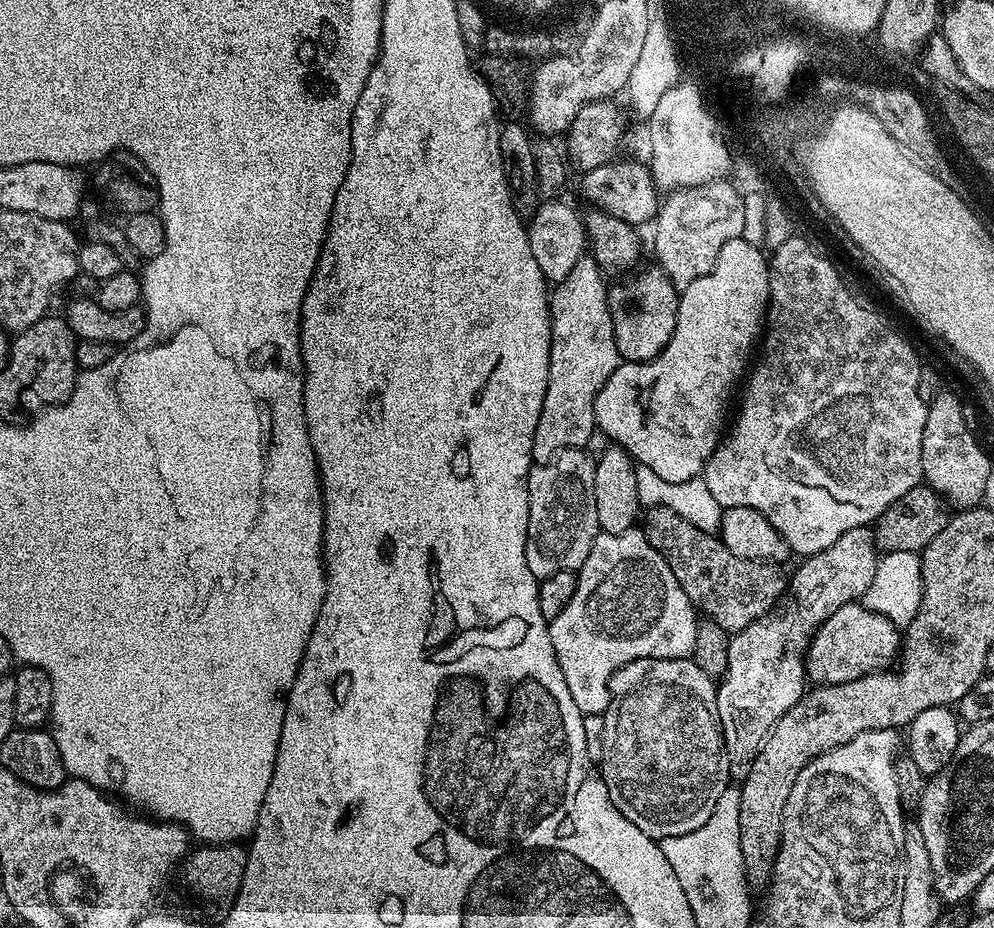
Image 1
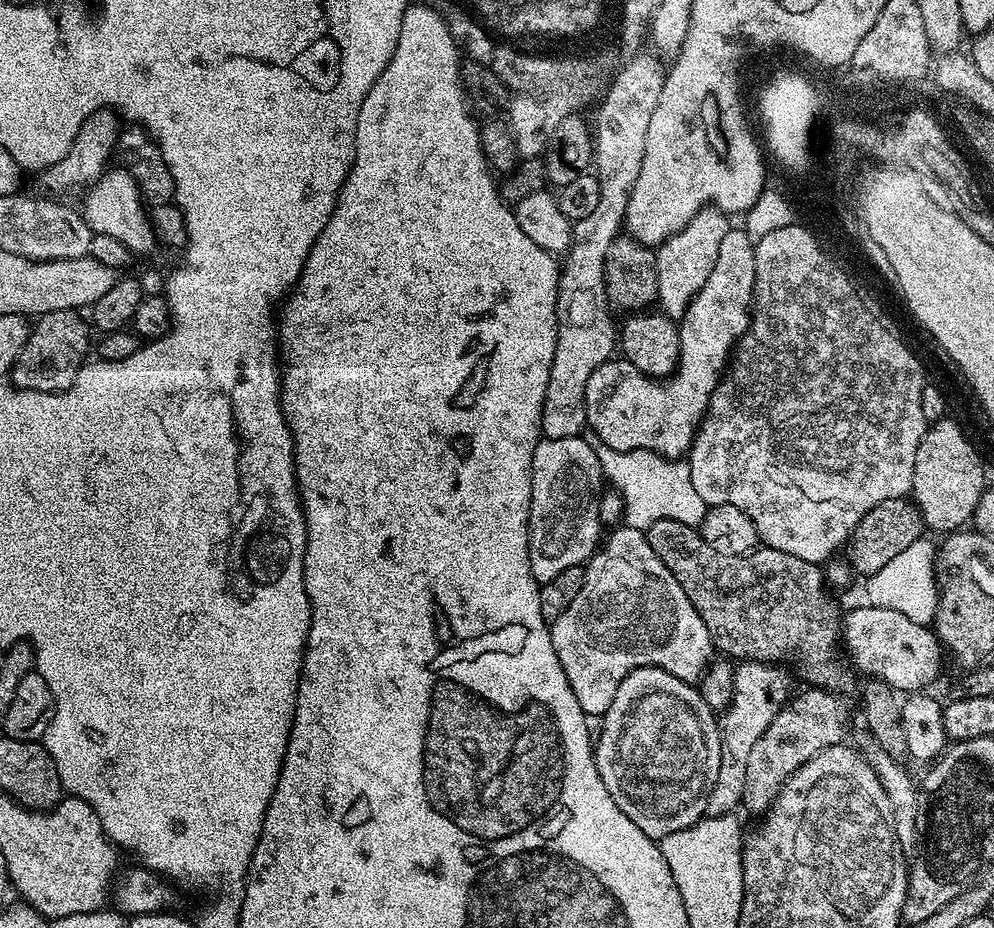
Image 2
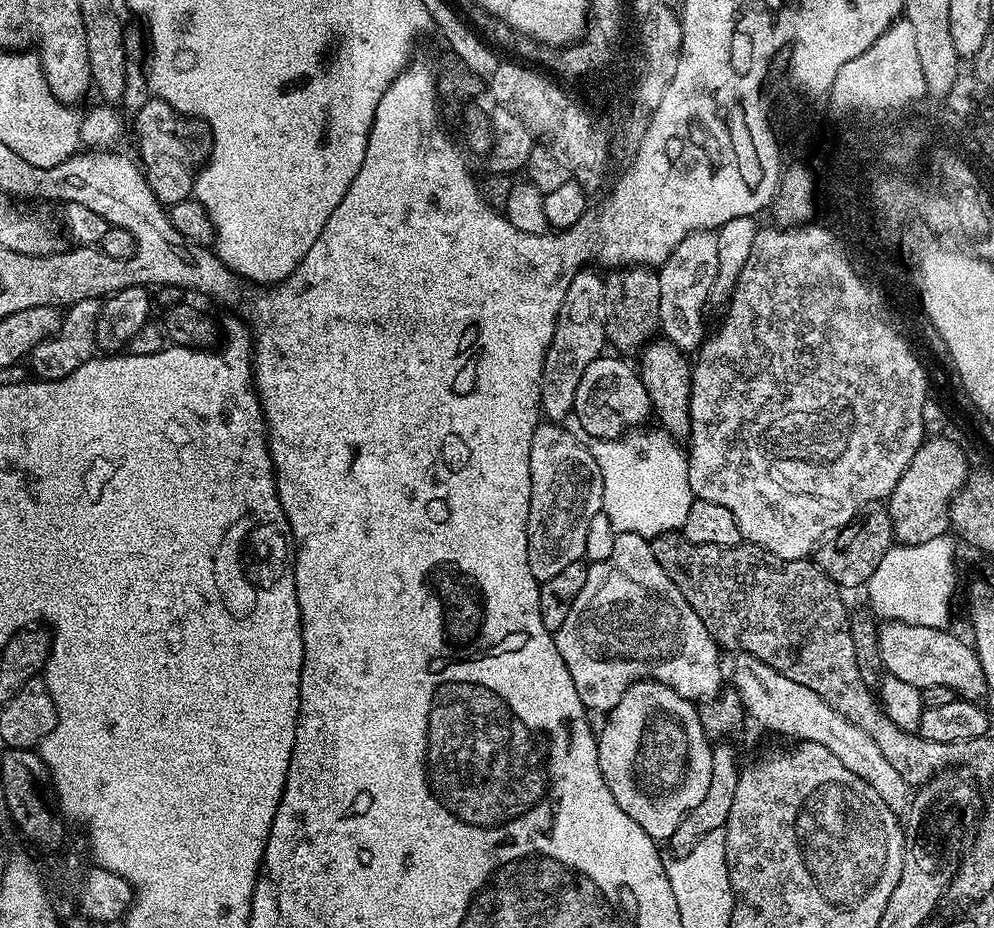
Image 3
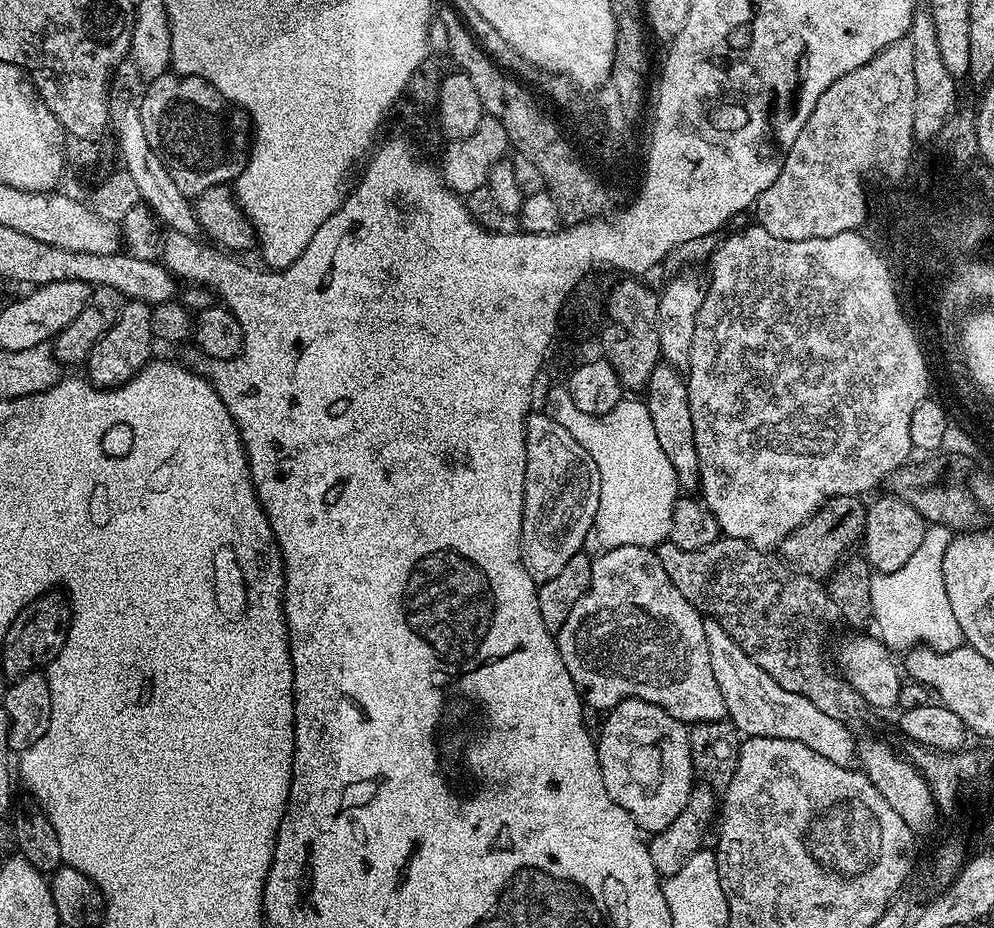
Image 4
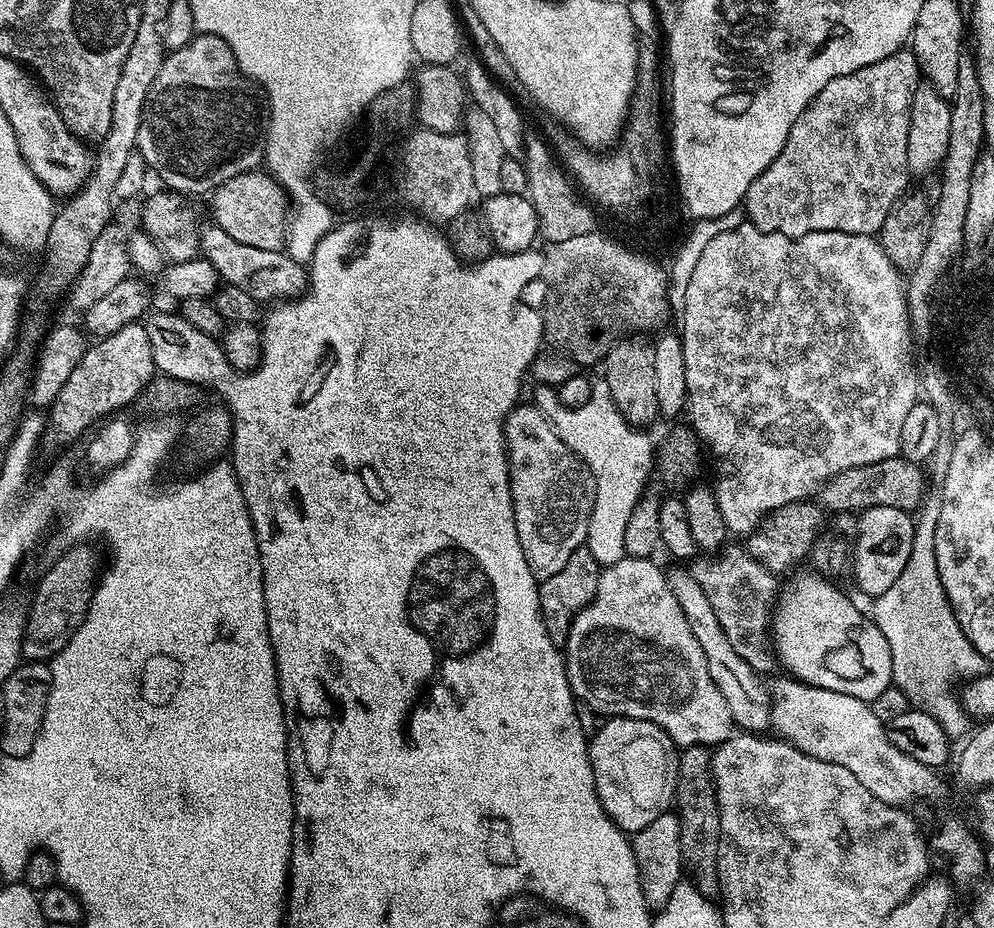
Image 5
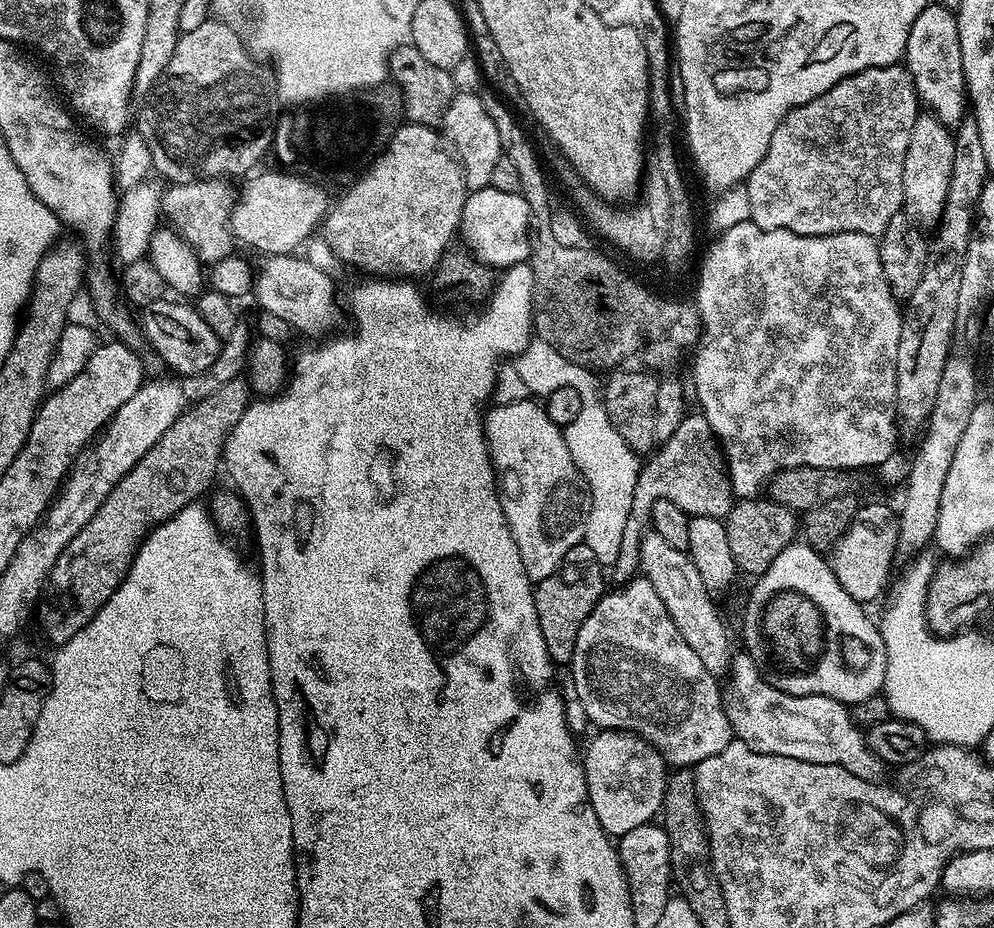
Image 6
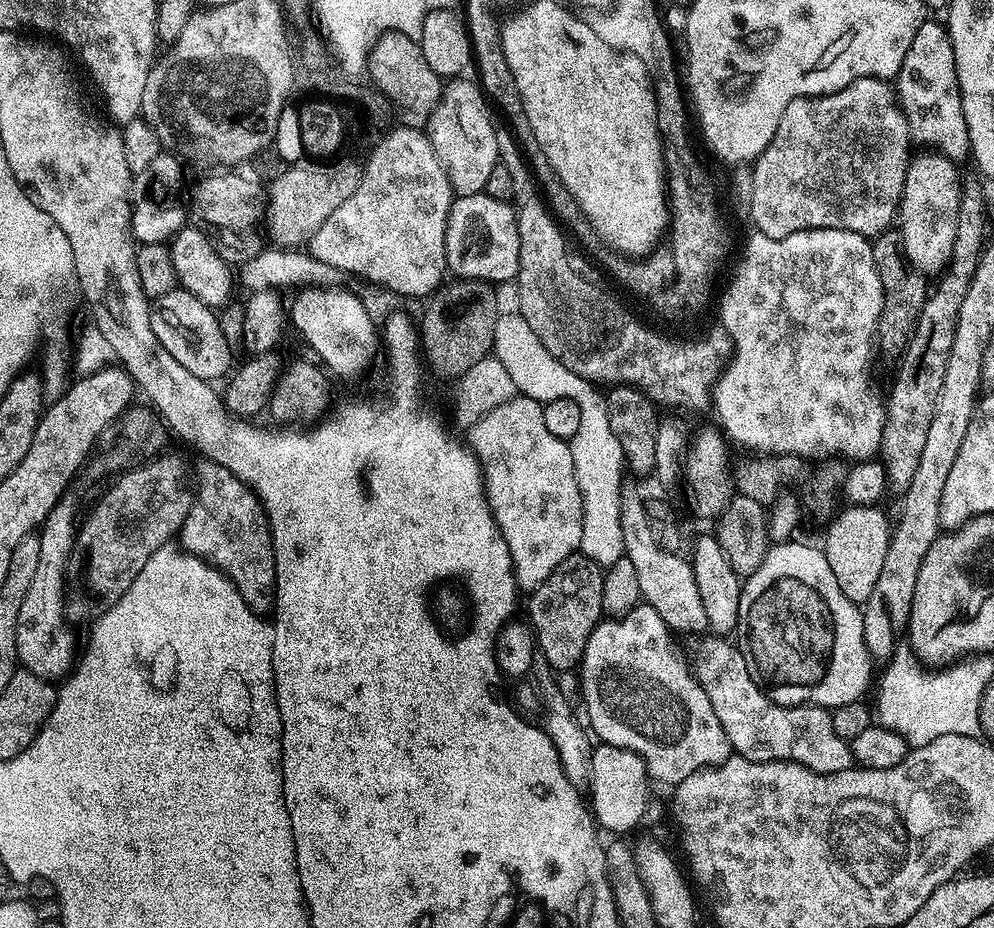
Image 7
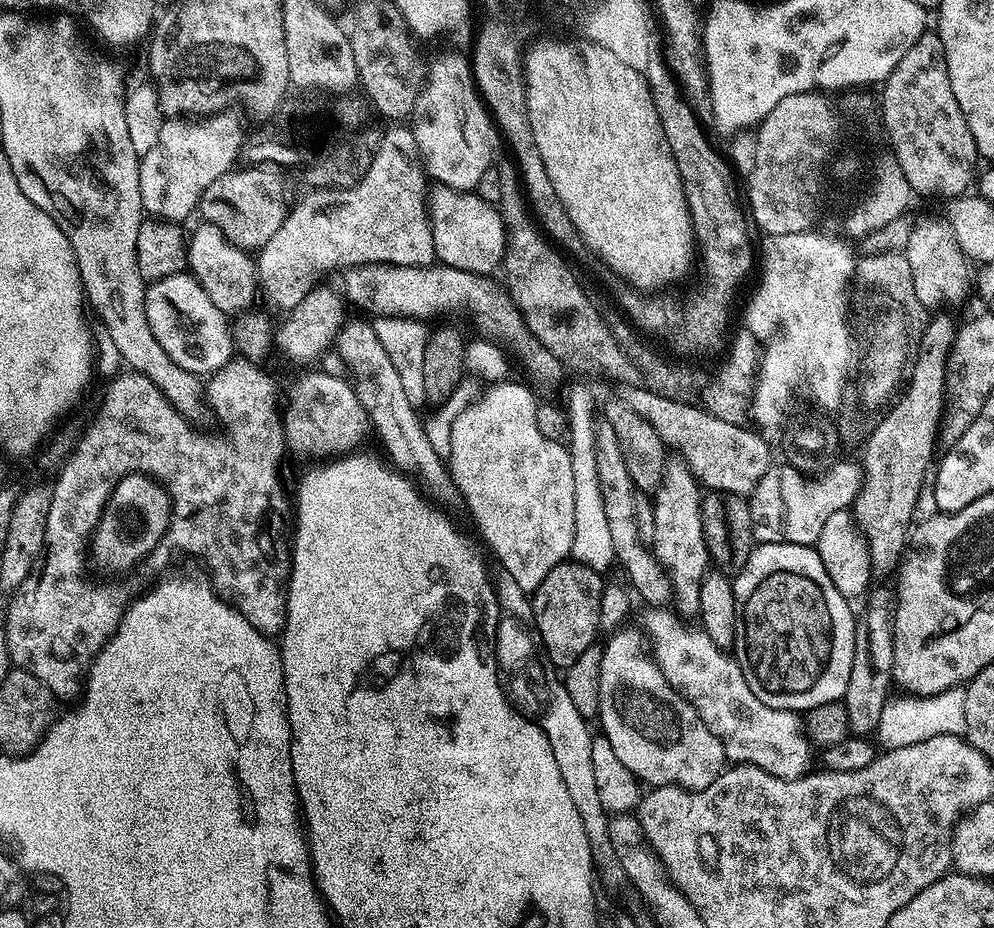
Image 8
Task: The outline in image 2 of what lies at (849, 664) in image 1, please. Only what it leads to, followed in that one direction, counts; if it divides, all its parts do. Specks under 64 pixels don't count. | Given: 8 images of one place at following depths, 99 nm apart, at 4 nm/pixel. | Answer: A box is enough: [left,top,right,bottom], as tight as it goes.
[842,607,946,694]

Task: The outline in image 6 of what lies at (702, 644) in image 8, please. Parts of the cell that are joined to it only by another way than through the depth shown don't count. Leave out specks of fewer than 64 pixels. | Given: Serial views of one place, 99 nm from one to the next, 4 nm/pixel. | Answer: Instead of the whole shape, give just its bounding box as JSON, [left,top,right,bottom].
[726,650,881,782]

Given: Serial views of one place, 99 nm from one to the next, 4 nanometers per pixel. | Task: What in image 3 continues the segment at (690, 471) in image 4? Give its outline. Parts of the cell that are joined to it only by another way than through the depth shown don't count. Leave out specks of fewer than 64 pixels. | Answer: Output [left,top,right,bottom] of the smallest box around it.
[638,338,692,442]

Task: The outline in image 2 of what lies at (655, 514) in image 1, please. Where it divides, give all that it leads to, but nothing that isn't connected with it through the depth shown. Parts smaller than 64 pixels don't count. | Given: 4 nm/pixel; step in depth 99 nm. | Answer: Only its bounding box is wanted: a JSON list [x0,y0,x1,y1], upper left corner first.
[646,518,857,694]

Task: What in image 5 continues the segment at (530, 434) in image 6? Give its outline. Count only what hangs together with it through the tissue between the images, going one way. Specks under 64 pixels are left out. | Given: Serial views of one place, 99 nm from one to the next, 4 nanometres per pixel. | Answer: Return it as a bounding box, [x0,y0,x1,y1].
[504,403,596,581]

